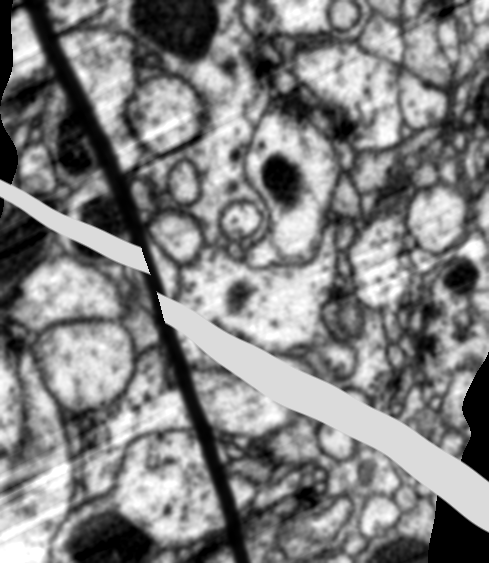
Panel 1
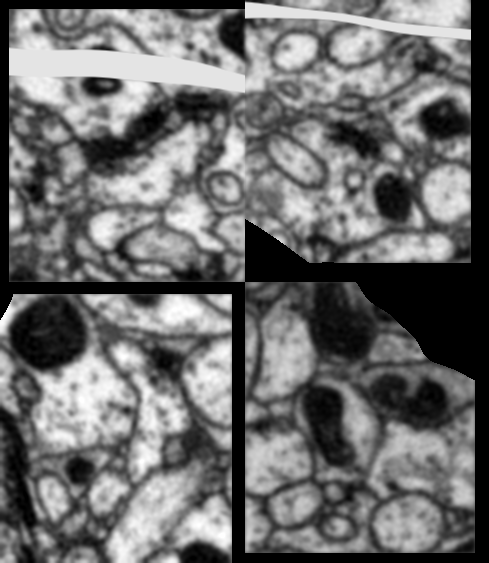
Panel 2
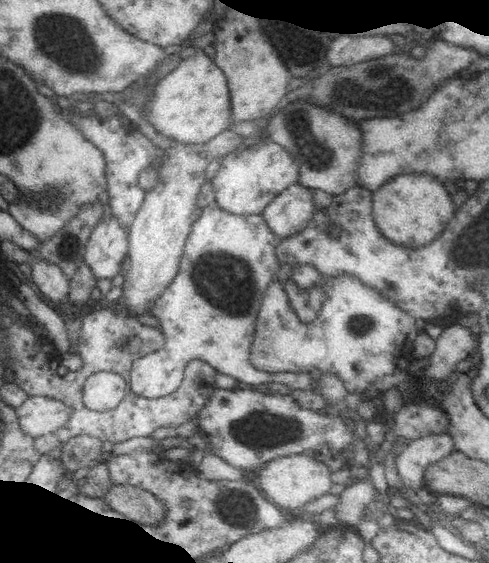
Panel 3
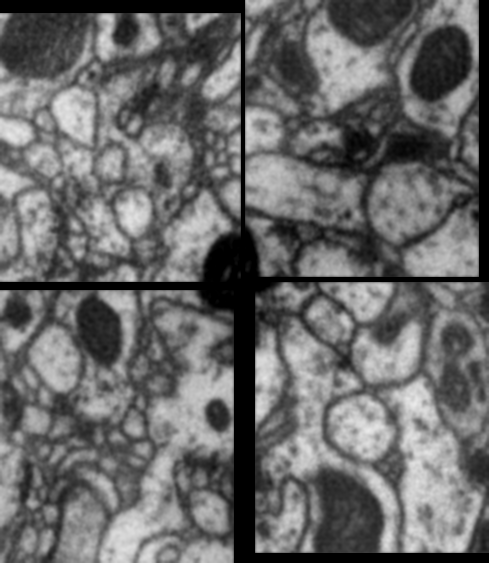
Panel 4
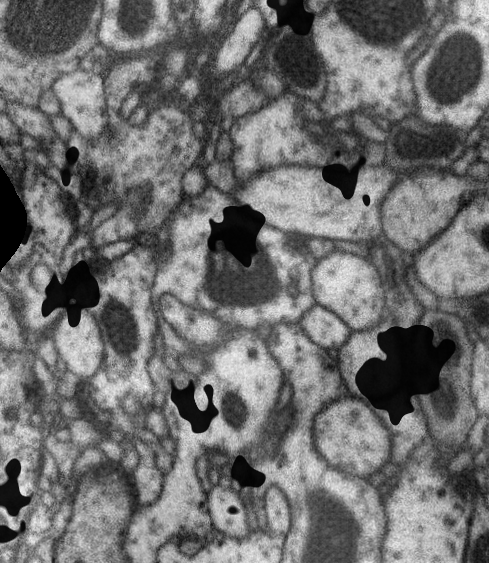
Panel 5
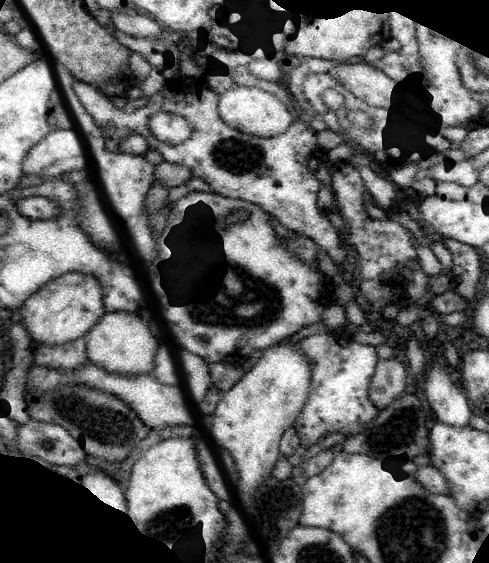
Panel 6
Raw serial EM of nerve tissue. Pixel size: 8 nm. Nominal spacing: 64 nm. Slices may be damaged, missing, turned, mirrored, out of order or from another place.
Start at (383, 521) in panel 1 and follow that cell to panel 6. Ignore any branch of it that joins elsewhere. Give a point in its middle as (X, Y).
(461, 223)

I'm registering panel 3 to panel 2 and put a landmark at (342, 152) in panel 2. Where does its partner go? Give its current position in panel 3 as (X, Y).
(166, 480)

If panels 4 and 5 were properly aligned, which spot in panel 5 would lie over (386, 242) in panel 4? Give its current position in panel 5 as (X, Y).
(394, 245)

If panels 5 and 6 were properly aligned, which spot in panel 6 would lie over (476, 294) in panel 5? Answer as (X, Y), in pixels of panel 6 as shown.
(135, 479)

